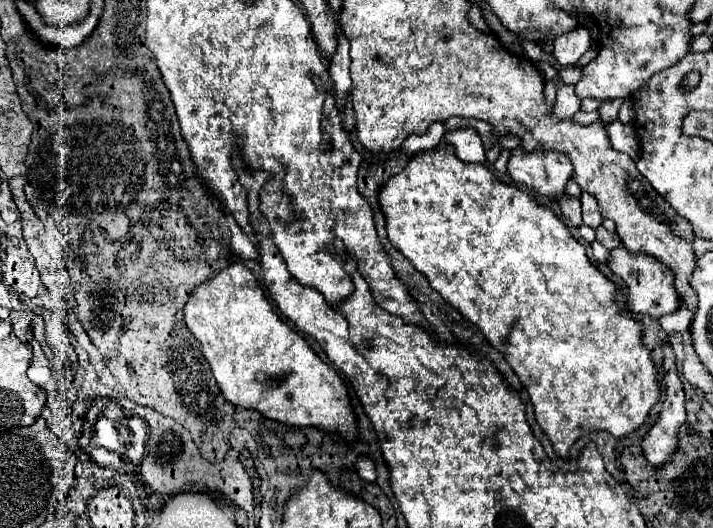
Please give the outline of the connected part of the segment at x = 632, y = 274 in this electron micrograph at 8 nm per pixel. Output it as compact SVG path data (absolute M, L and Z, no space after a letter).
M623 246L611 250L609 268L623 280L627 288L627 308L635 314L649 314L653 318L661 318L665 314L671 314L679 308L679 296L673 288L671 272L663 268L655 258L645 254L631 254Z

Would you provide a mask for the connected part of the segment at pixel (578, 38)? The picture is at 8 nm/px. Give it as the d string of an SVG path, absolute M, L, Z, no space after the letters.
M577 26L575 30L557 36L553 40L553 56L561 66L569 66L575 64L591 46L591 36L587 32L587 28Z

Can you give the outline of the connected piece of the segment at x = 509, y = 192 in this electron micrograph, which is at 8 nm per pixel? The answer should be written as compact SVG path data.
M451 144L413 156L409 160L407 168L403 168L399 174L389 178L381 186L379 194L381 194L381 210L385 214L387 234L389 234L391 244L429 280L431 288L435 288L443 296L443 300L447 300L453 308L457 308L463 314L463 318L473 322L483 332L483 336L489 340L489 344L505 356L509 366L519 376L521 384L527 388L529 398L535 406L535 418L537 418L539 426L543 428L545 436L551 440L555 452L561 458L567 458L569 448L591 430L605 430L615 438L623 438L623 436L635 432L641 424L645 424L651 408L655 406L655 402L661 396L661 374L659 374L657 366L653 364L651 354L641 340L643 326L639 320L635 320L633 316L629 316L627 312L621 310L621 306L617 304L617 294L621 292L621 288L591 264L591 260L585 254L585 246L579 244L571 236L569 228L557 218L557 214L553 210L541 206L535 200L535 196L531 196L529 192L519 190L509 184L503 184L491 170L487 170L485 164L461 162L455 156L455 150Z

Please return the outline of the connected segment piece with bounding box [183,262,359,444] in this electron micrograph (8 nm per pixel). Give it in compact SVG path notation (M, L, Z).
M229 264L211 280L195 286L183 320L199 340L217 386L233 406L257 410L265 418L289 426L313 426L337 434L349 444L357 442L359 428L343 380L273 312L245 264Z

